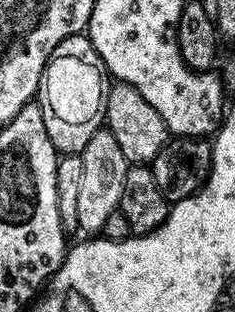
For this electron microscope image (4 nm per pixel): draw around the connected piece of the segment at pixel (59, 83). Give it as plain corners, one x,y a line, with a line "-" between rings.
87,33
71,34
48,57
48,67
40,77
38,105
42,124
46,124
46,136
50,136
50,144
61,155
83,154
90,136
101,130
106,97
104,78
106,71

